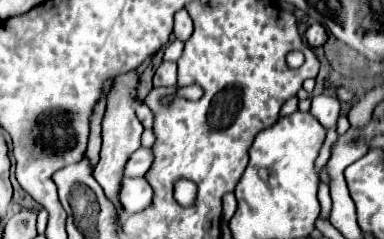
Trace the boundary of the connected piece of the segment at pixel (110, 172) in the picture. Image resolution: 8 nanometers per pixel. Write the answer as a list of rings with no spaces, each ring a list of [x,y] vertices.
[[[130,70],[128,74],[122,74],[122,76],[116,76],[114,82],[112,82],[112,88],[108,92],[108,100],[106,100],[106,112],[104,112],[104,118],[102,118],[102,152],[100,152],[100,162],[98,166],[94,168],[94,178],[96,182],[104,188],[106,196],[118,206],[120,214],[122,214],[122,206],[118,204],[118,192],[120,192],[120,180],[122,180],[122,172],[124,172],[124,166],[132,154],[132,150],[138,150],[140,148],[140,136],[142,136],[142,124],[138,122],[136,114],[134,114],[134,108],[130,106],[130,102],[136,102],[136,88],[138,88],[138,72],[136,70]]]

